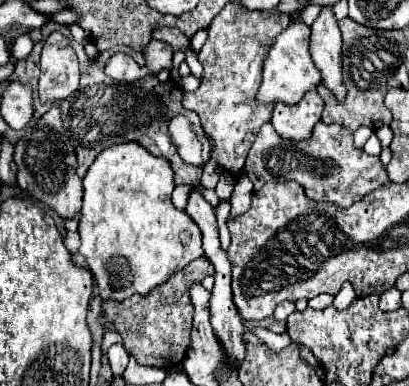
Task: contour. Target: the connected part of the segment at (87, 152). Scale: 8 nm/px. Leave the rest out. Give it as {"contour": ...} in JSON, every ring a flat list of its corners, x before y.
{"contour":[[68,35,70,39,70,47,76,51,78,61,80,61,80,89,78,93,74,93,70,99,66,99,62,103,62,121,64,121,64,133,68,135,68,139,72,139,72,145,76,149,76,157,78,157,78,175,84,177,88,167,94,163,96,155,100,155,100,151,116,145,116,143,126,143,126,141,138,141,140,145,144,145,152,155,162,155,172,163,172,169,176,173,176,185,200,185,200,177,202,177,202,169,204,165,188,165,182,161,182,157,178,155,176,147,170,141,170,131,168,131,168,115,166,113,180,113,184,117,190,119,190,125,198,137,198,141,202,143,202,159,204,163,210,157,210,145,206,141,206,135,202,131,200,125,200,117,194,111,188,111,182,105,182,97,184,91,182,87,168,79,168,81,158,81,156,75,148,73,146,77,134,81,134,83,122,83,122,81,114,81,110,77,104,75,104,67,108,63,108,57,114,53,112,51,104,51,98,53,94,59,90,59,84,53,84,47,80,43,74,41,72,35]]}

